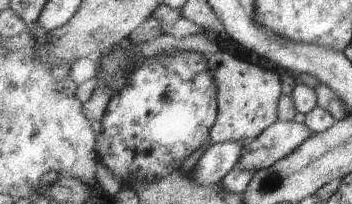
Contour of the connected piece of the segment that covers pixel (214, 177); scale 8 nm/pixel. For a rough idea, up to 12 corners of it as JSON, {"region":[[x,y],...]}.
{"region":[[244,142],[209,145],[192,170],[202,185],[220,183]]}

